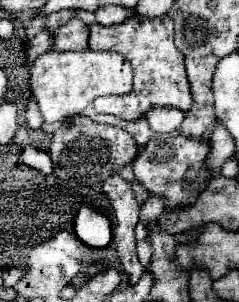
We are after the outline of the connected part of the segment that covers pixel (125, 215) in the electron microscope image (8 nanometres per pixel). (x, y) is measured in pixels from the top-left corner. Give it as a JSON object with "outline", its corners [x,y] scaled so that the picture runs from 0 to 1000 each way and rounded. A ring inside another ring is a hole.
{"outline":[[[494,576],[444,589],[444,603],[427,609],[427,636],[444,642],[444,656],[477,689],[477,715],[485,715],[477,795],[485,795],[502,874],[536,907],[544,940],[569,940],[603,901],[603,881],[586,874],[569,841],[569,788],[561,788],[561,748],[577,735],[586,675],[561,656],[552,609]]]}

